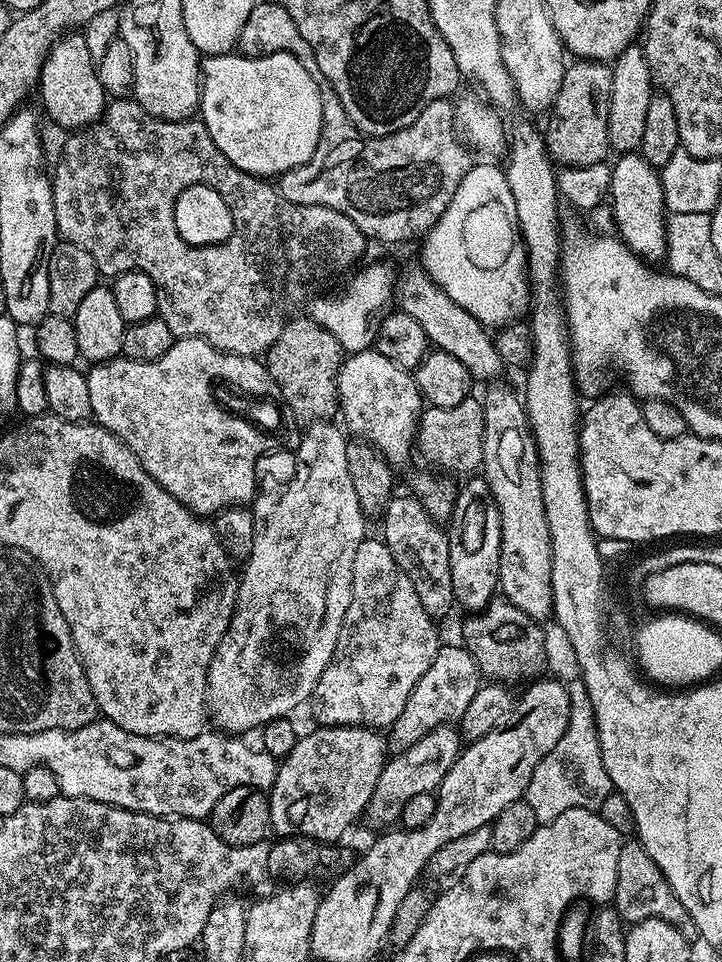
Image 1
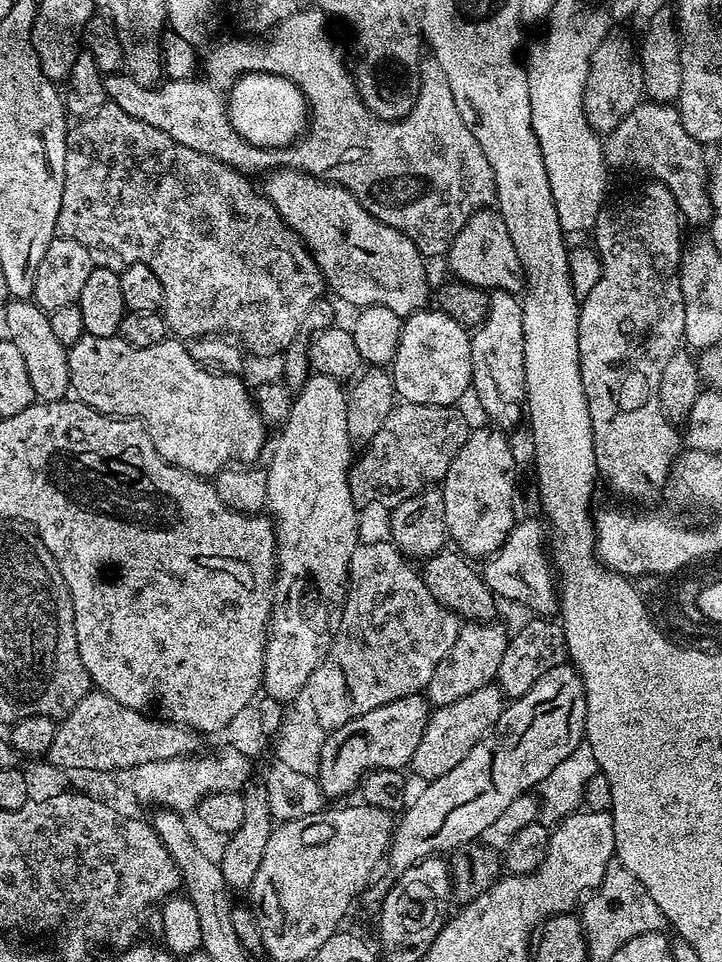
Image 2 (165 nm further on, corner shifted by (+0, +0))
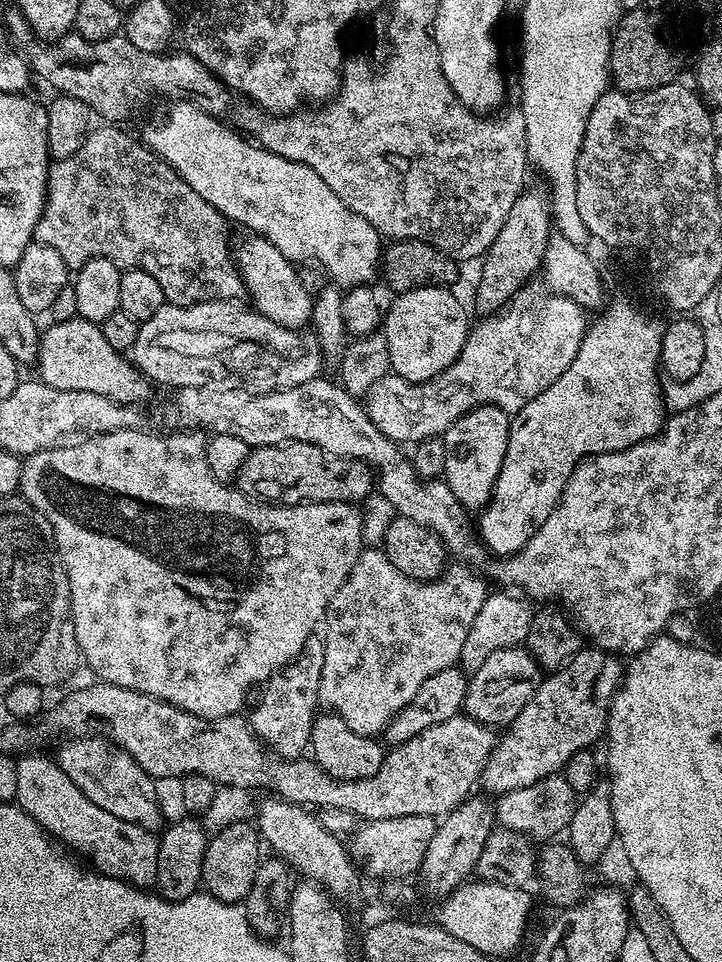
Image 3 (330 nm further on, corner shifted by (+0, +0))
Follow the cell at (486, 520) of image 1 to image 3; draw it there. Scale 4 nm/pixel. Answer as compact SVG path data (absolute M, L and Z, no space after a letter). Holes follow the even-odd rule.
M483 404L462 414L458 422L445 430L442 439L446 446L446 466L442 479L450 486L450 490L454 490L454 498L458 498L462 507L480 510L492 499L492 491L506 458L509 423L509 413L492 404Z

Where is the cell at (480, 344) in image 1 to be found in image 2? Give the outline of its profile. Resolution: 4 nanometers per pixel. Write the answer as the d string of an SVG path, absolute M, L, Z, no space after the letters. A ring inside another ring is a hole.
M293 168L269 172L262 183L264 195L312 253L325 285L346 303L356 304L357 309L390 306L402 318L429 307L425 257L406 234L371 216L341 184L318 180Z

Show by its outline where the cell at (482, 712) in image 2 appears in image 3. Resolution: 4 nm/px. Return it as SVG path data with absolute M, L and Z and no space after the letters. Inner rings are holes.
M527 647L494 650L494 654L490 654L490 658L486 658L486 662L482 662L482 666L478 666L478 670L471 673L463 711L480 724L507 726L514 718L518 718L522 706L530 702L541 679L540 663L533 658Z

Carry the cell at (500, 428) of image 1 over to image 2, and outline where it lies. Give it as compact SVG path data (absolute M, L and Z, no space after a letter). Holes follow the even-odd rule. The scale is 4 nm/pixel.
M493 291L488 297L488 313L471 333L472 387L480 408L491 423L501 430L509 430L521 423L524 394L524 335L522 334L523 303L512 292Z

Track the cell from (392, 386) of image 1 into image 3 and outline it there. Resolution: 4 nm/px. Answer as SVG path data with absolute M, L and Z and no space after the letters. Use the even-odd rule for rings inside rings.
M255 234L245 237L240 245L235 245L234 259L244 280L247 299L252 299L251 307L279 326L303 329L311 321L314 296L302 286L302 278L296 273L297 265L287 260L266 238Z

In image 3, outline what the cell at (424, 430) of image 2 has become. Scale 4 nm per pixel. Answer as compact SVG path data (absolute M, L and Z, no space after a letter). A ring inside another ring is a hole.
M291 440L288 444L275 444L249 451L248 460L242 462L238 477L241 492L251 493L253 497L269 504L317 504L318 502L361 502L374 492L374 473L363 460L333 458L318 446Z

